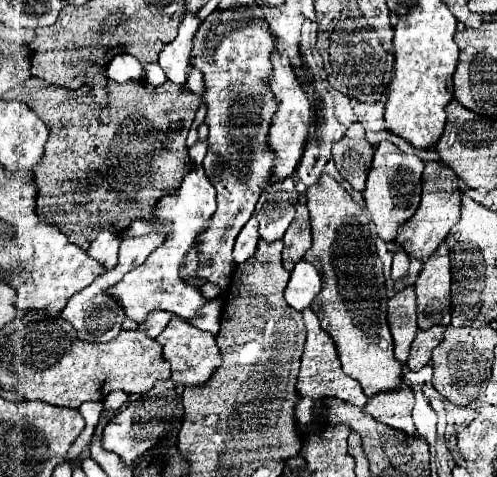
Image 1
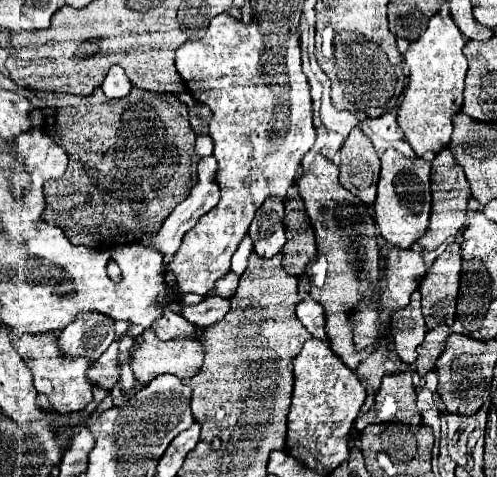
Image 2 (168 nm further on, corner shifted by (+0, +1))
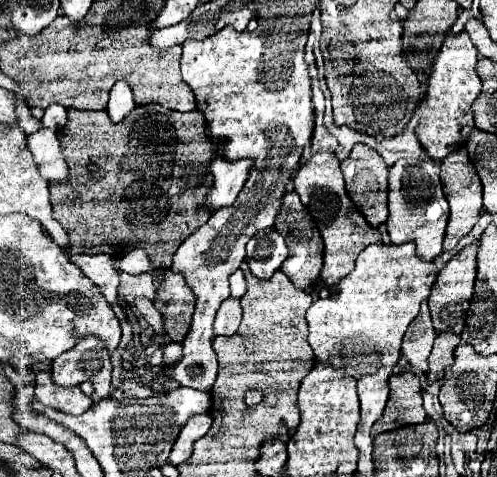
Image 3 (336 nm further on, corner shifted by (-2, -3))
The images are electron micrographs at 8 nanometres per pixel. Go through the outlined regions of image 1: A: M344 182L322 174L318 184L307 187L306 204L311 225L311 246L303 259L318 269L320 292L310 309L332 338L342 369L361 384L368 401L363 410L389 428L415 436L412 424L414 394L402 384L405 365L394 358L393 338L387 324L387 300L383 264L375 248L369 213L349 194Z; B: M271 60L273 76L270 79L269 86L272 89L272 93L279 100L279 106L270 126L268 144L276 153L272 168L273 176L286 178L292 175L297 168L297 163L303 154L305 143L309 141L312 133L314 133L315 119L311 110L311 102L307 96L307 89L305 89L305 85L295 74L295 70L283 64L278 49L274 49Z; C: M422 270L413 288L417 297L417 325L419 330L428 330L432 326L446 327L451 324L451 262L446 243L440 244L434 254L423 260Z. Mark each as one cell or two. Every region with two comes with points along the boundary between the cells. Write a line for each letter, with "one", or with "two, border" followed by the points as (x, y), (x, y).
A: two, border (402, 384), (389, 391), (380, 391), (368, 398)
B: one
C: one

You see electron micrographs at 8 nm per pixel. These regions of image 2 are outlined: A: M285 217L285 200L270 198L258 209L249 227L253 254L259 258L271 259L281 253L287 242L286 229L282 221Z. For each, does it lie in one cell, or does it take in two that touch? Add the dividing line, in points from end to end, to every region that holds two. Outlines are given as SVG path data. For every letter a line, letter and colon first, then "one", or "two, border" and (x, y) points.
A: one

